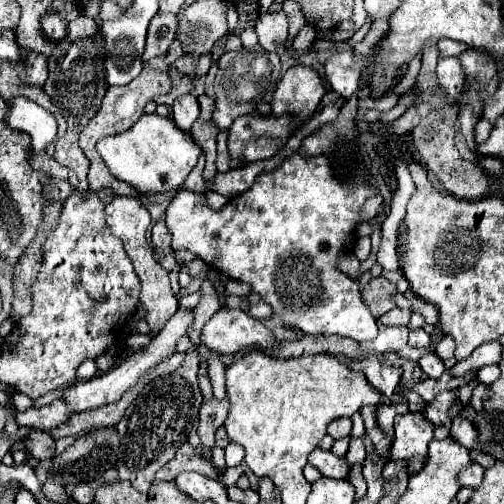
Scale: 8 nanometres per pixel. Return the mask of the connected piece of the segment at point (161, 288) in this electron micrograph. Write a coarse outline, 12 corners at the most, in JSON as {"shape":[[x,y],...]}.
{"shape":[[133,197],[105,207],[107,225],[141,279],[147,323],[177,311],[169,273],[145,237],[149,211]]}

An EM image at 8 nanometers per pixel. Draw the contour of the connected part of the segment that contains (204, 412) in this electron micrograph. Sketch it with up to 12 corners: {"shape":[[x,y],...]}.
{"shape":[[229,399],[203,401],[199,439],[215,447],[215,431],[223,427]]}

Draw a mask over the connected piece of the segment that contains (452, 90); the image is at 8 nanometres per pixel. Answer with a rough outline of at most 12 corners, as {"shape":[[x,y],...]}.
{"shape":[[439,57],[437,79],[457,101],[465,76],[457,57]]}

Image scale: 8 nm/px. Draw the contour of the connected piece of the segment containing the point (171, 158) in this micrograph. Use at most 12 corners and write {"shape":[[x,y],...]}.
{"shape":[[157,113],[101,139],[117,181],[175,193],[201,147]]}

